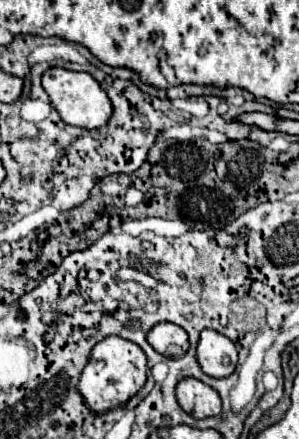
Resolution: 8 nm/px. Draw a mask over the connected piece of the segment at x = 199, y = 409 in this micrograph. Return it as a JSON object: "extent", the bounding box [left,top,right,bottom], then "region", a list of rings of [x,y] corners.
{"extent":[177,378,221,418],"region":[[[183,378],[177,384],[177,402],[195,418],[209,418],[221,412],[219,392],[197,378]]]}

